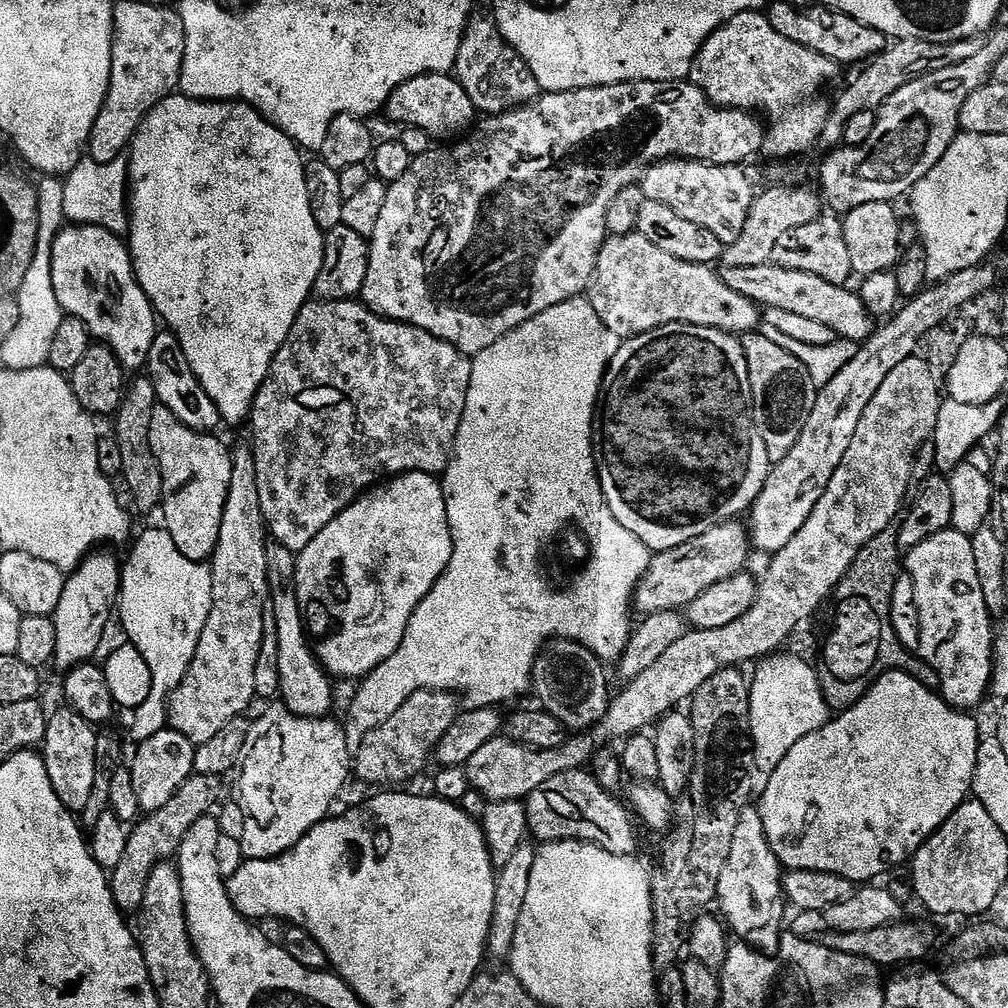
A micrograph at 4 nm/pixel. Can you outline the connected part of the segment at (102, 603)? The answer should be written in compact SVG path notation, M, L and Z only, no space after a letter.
M100 550L89 555L88 559L83 560L80 567L65 579L62 602L58 602L54 613L58 630L55 667L71 670L79 664L89 663L95 657L92 655L99 650L108 623L111 620L113 623L114 620L114 609L120 599L121 575L121 561L116 561L114 557L107 556L104 550Z

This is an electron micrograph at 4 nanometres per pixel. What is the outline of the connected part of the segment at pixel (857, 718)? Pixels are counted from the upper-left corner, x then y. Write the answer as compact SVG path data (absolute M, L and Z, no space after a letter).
M897 671L885 672L883 676L879 676L868 688L868 693L853 708L845 708L837 716L840 717L837 720L836 717L829 719L827 724L814 730L814 734L806 734L806 738L802 738L802 742L797 742L790 749L790 754L786 754L786 758L778 762L776 769L767 777L768 785L765 786L764 793L758 801L760 817L762 826L766 826L768 845L774 850L774 854L785 869L829 872L853 882L872 882L875 881L872 880L875 876L880 876L883 872L898 867L904 859L905 863L915 856L916 851L948 821L950 814L954 814L954 810L958 810L958 806L969 799L982 731L980 732L975 718L972 717L975 715L951 708L939 691L922 686L922 682L918 682L906 672Z

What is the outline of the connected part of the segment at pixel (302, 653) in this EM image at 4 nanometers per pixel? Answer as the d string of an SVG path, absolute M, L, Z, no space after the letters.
M272 542L266 550L266 574L268 575L268 594L270 610L274 614L274 623L278 625L278 674L280 675L280 696L285 708L289 708L299 716L315 716L324 718L332 708L333 677L324 671L320 661L316 659L313 645L304 626L304 615L298 606L298 590L296 589L296 557L297 553L286 550L286 546Z

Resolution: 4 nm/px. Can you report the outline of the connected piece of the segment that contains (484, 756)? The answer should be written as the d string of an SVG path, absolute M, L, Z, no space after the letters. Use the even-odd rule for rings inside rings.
M572 734L567 737L561 748L542 750L527 748L507 738L497 738L486 742L474 753L474 758L466 765L468 786L473 792L480 792L489 802L506 802L507 800L527 801L528 795L542 782L550 782L554 774L569 772L575 768L584 768L593 763L597 755L596 740L592 734Z

